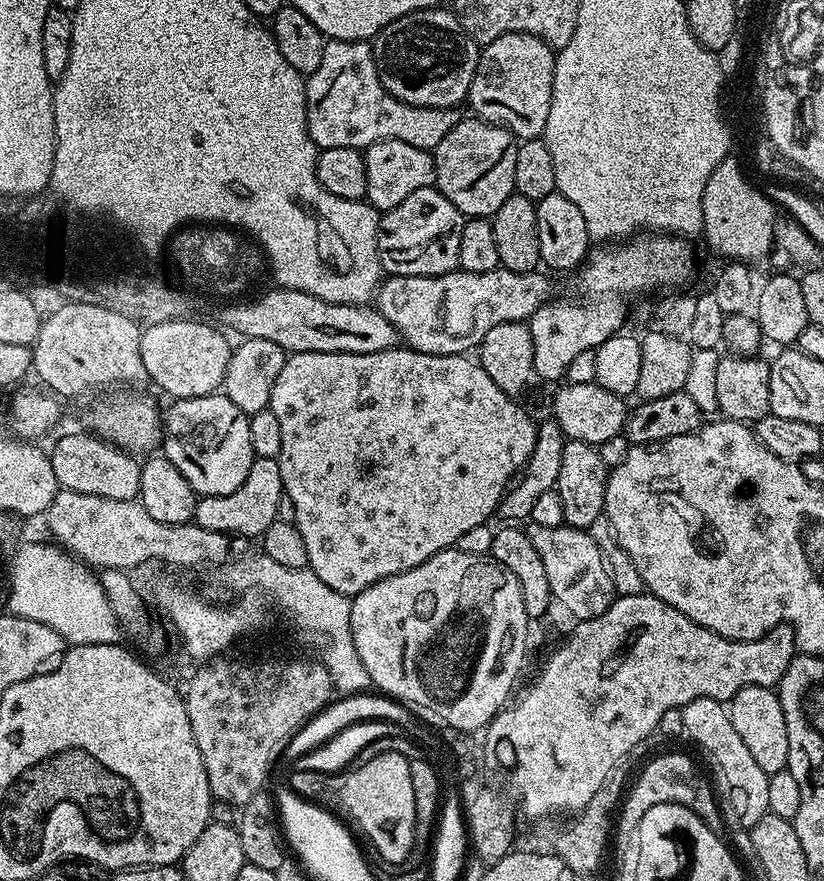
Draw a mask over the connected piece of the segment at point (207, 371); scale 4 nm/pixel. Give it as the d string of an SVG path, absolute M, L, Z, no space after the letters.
M194 319L158 322L140 333L142 366L146 366L148 380L156 383L162 391L169 392L172 398L185 400L219 393L226 378L226 366L232 357L233 345L228 344L229 337L219 327L211 328Z

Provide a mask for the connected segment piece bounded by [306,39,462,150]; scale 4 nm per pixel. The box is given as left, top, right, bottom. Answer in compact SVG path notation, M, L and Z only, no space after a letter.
M329 39L322 62L306 80L306 122L317 149L346 146L369 148L379 140L407 142L434 150L462 119L456 108L423 108L394 98L382 86L371 43Z

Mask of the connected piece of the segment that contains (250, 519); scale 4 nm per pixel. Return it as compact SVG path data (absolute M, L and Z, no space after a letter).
M258 456L253 459L250 474L246 474L242 486L238 486L234 494L202 496L197 499L194 523L206 530L227 532L230 536L260 538L263 537L264 531L277 520L278 502L282 502L284 496L279 459Z

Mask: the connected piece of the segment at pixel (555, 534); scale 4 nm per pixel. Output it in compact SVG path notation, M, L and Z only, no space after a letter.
M532 521L524 529L545 567L553 601L557 605L561 604L573 616L573 621L592 620L610 607L614 593L608 565L604 555L598 550L597 543L585 529L568 525L546 527Z

